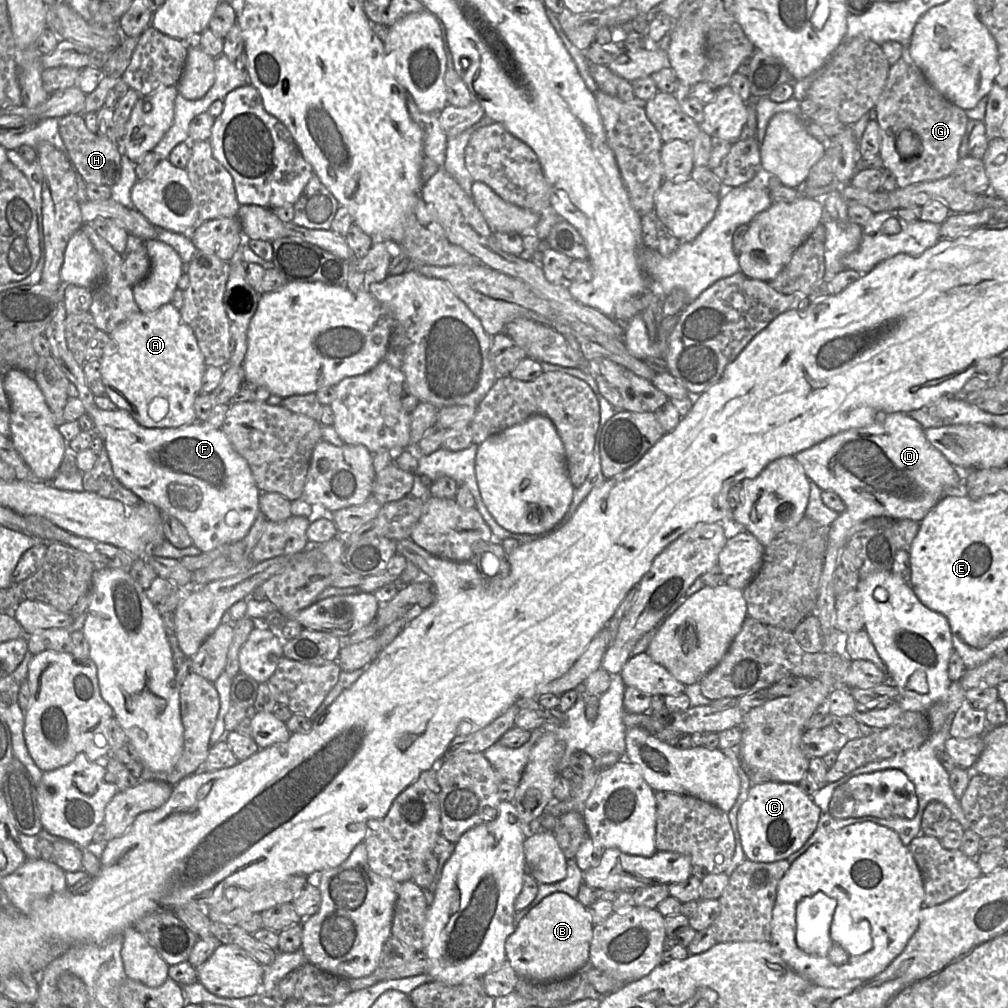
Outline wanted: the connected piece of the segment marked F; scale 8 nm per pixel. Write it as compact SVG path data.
M97 407L90 418L107 450L116 478L142 500L177 518L201 552L232 544L247 535L259 513L260 491L247 461L235 451L220 428L197 419L178 428L147 428L121 408L104 410Z

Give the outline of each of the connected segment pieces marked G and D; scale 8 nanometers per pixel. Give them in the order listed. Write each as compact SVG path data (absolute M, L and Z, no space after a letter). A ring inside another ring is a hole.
M908 46L903 47L900 59L890 66L885 86L875 104L874 111L879 126L880 149L878 155L883 162L882 170L889 170L895 176L898 188L934 181L951 175L959 161L959 147L966 131L968 117L964 110L947 100L930 85L912 60ZM904 129L915 132L921 142L919 154L912 158L902 158L896 150L896 137Z
M878 412L874 423L865 427L853 428L828 437L822 442L795 455L807 477L822 491L836 493L845 504L843 512L831 523L828 530L824 565L819 580L815 610L820 622L824 652L835 652L839 630L836 628L835 593L833 575L837 559L847 544L853 527L872 517L890 517L920 522L926 514L947 495L964 495L963 476L960 469L952 465L926 438L924 428L907 413Z

